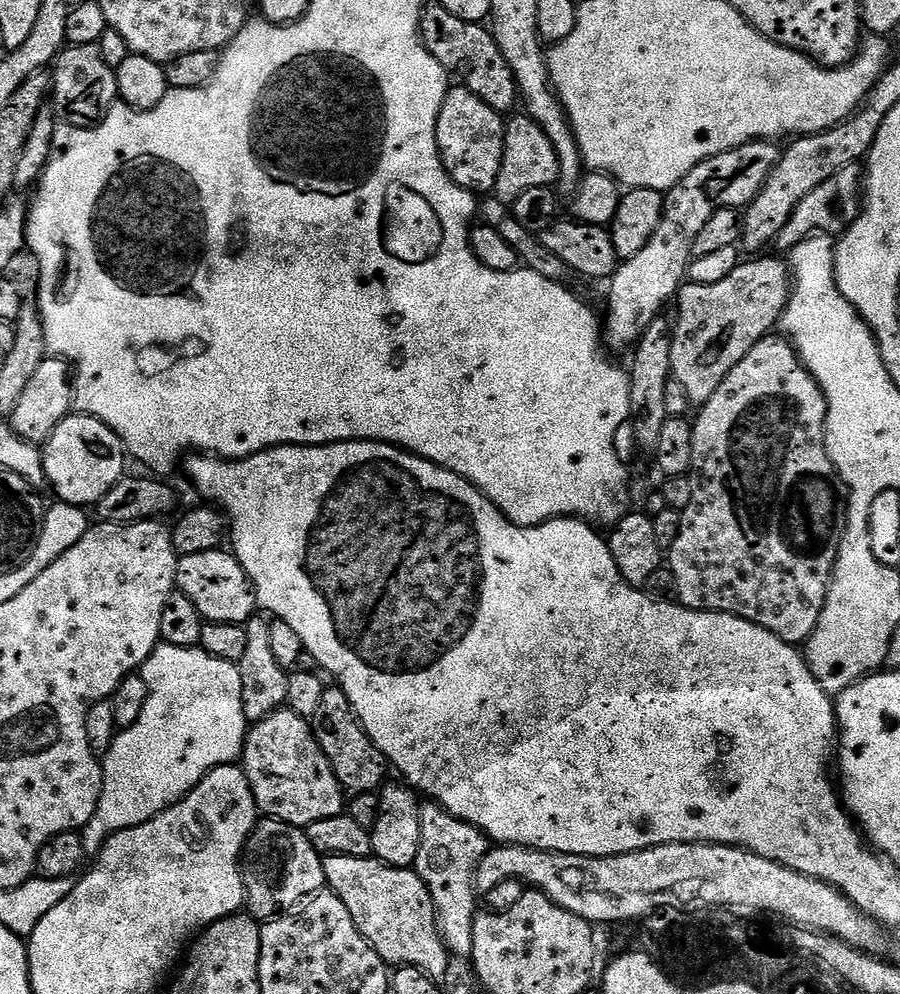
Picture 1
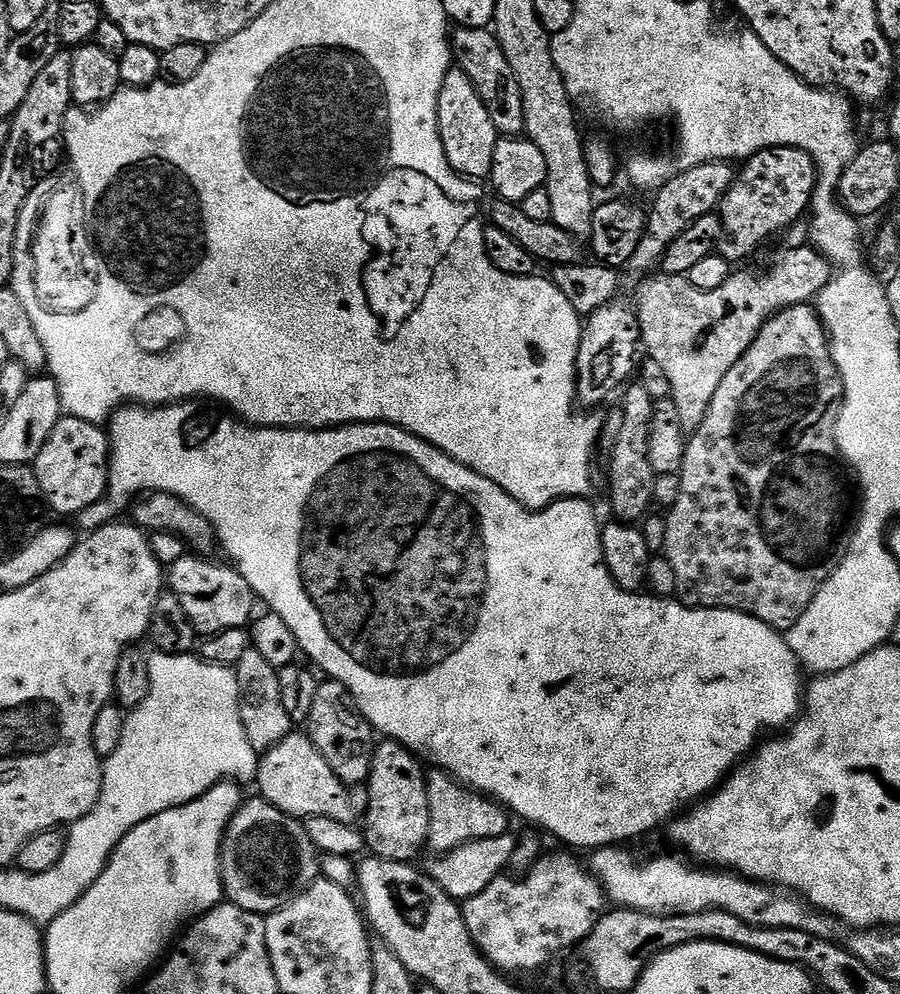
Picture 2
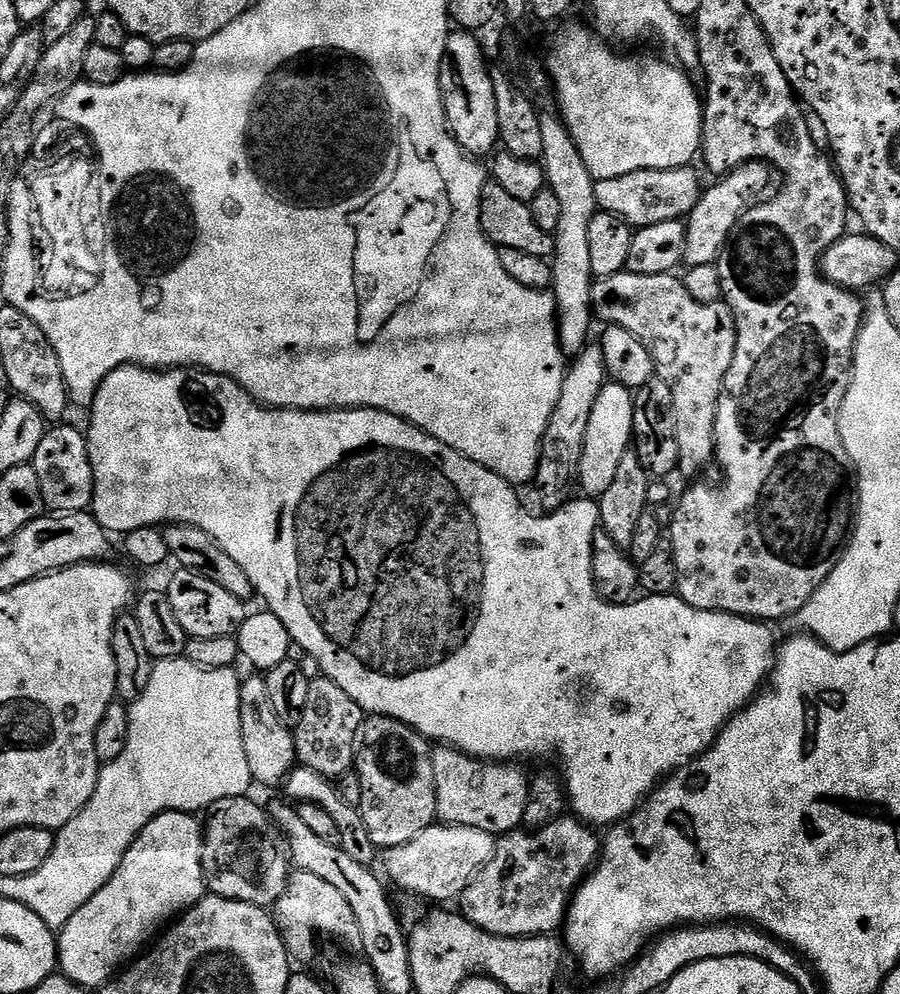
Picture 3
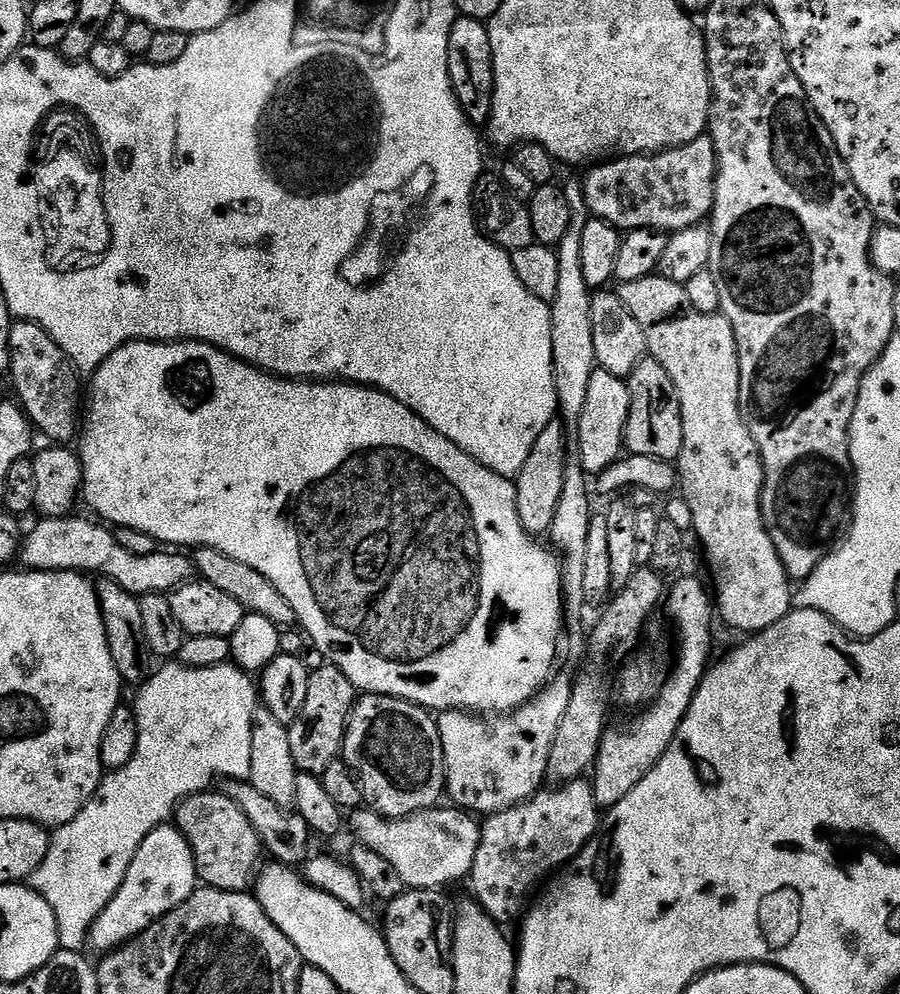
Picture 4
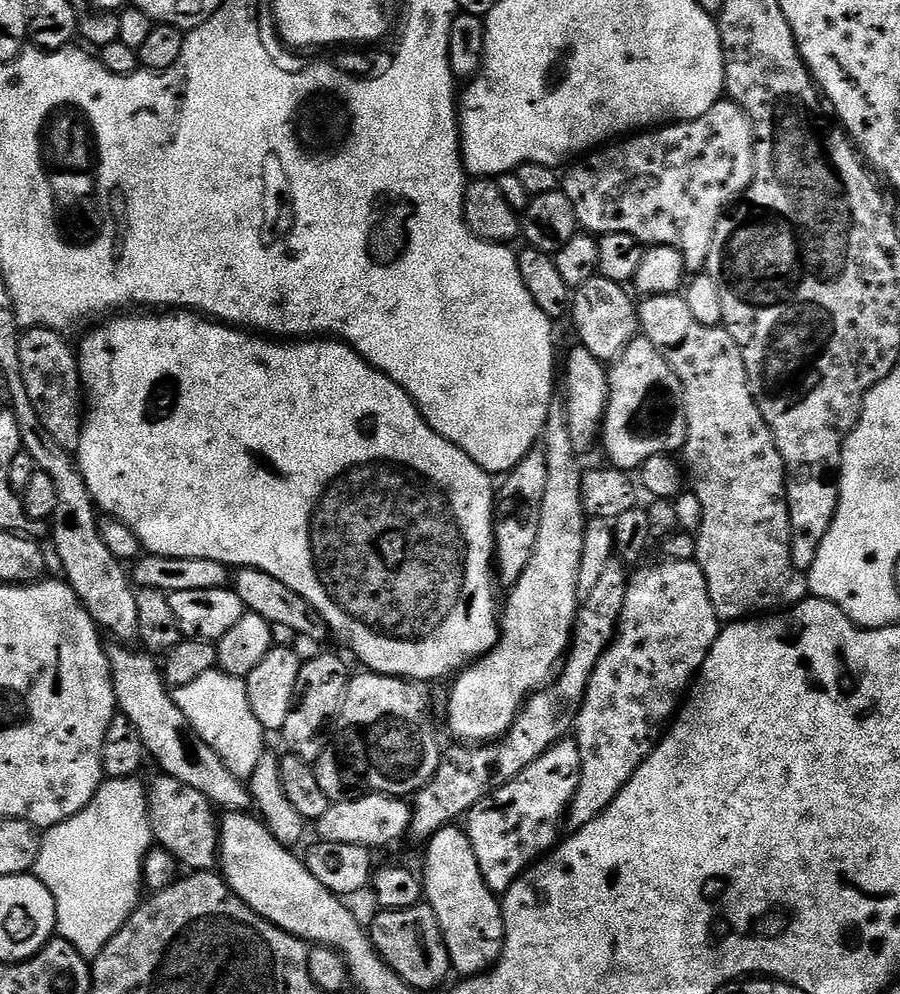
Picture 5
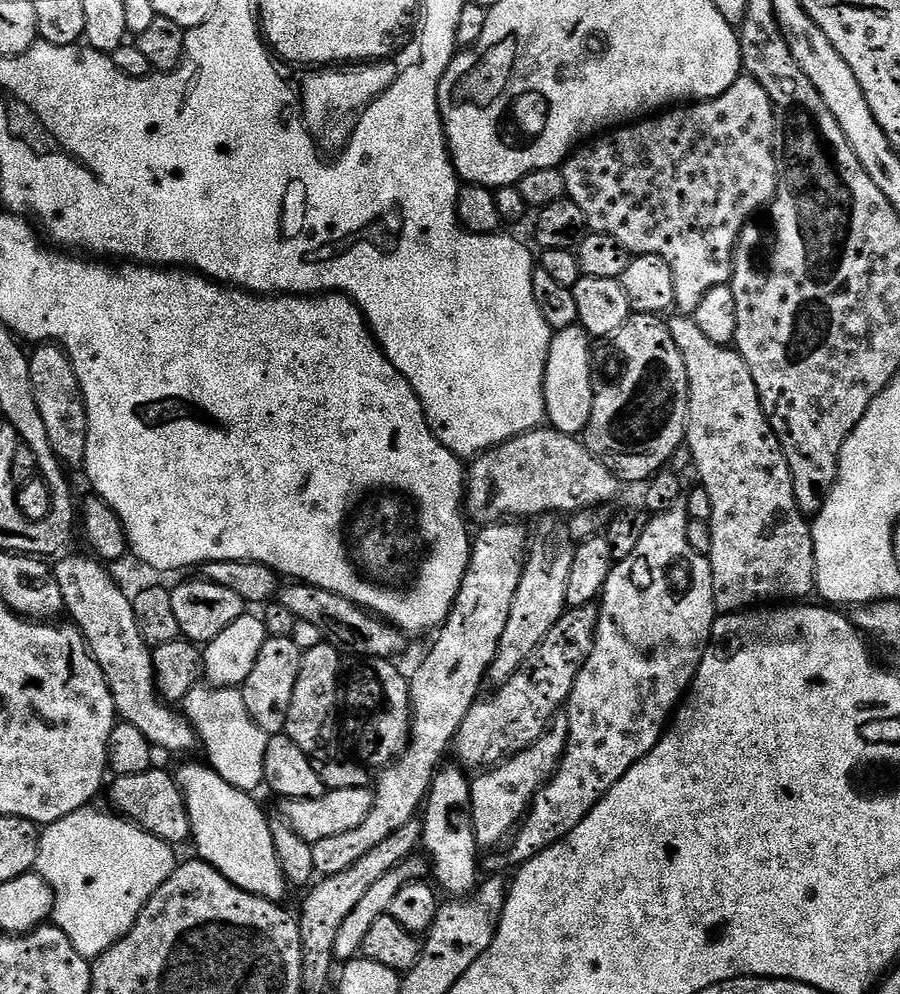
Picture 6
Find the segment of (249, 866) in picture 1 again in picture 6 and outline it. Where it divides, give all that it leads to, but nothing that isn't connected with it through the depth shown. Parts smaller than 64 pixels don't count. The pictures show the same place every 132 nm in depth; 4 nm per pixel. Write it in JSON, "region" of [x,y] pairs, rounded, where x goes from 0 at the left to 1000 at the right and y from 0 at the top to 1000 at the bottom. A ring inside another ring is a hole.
{"region":[[[170,771],[164,777],[129,781],[126,786],[126,789],[123,786],[118,793],[118,801],[120,797],[126,818],[137,821],[158,835],[171,839],[177,845],[183,845],[192,851],[199,851],[203,845],[208,846],[212,842],[213,828],[209,822],[207,807],[190,776],[181,777],[178,771]]]}

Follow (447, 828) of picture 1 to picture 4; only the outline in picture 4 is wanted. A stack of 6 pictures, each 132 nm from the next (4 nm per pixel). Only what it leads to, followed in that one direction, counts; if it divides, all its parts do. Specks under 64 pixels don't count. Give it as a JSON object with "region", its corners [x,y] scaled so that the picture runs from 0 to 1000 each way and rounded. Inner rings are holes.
{"region":[[[614,679],[591,703],[563,718],[533,719],[508,714],[490,716],[484,720],[487,738],[491,742],[496,801],[506,812],[541,823],[550,817],[576,811],[606,792],[611,751],[616,746],[616,738],[620,738],[620,726],[624,726],[624,721],[629,719],[629,710],[633,710],[636,685],[634,679]]]}

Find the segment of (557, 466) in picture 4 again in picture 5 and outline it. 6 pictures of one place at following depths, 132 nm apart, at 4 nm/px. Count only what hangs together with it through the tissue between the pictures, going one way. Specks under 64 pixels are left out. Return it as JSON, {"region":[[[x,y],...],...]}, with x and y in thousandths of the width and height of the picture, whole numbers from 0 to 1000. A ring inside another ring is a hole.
{"region":[[[603,454],[587,456],[576,469],[559,480],[560,488],[549,495],[547,509],[547,536],[551,542],[549,571],[557,589],[568,590],[580,581],[580,573],[593,557],[593,545],[598,545],[598,525],[602,522],[602,497],[607,497],[607,461]]]}

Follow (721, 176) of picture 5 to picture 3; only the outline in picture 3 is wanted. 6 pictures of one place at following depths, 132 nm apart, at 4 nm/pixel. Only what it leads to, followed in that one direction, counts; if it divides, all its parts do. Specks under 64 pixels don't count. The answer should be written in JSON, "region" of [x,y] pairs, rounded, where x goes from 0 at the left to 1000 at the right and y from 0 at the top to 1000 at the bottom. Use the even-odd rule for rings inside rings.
{"region":[[[772,168],[746,169],[744,171],[704,171],[704,175],[691,175],[691,179],[673,179],[662,182],[660,199],[662,208],[669,213],[680,213],[702,226],[703,230],[713,227],[728,227],[730,223],[749,223],[760,221],[771,211],[778,201],[780,184],[778,177],[772,173]]]}

